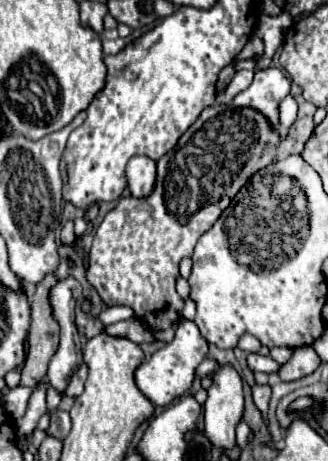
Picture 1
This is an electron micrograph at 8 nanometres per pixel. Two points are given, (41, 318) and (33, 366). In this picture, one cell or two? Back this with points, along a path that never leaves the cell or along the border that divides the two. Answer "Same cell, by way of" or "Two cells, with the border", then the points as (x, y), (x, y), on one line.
Same cell, by way of (44, 342)

